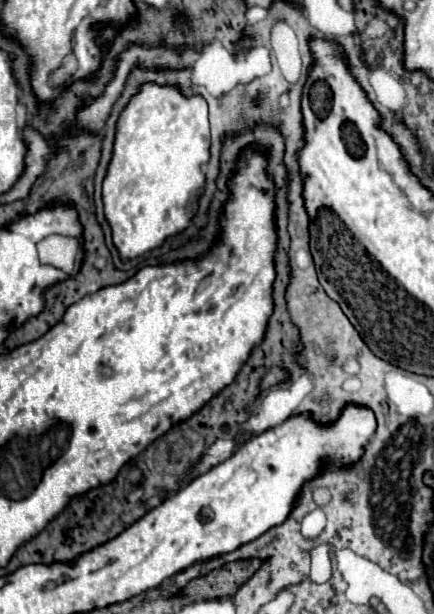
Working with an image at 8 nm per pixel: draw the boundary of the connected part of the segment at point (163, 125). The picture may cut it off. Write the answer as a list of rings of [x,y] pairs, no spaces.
[[[142,83],[116,121],[114,151],[102,183],[104,215],[112,229],[114,247],[122,263],[158,249],[166,239],[186,231],[198,215],[198,201],[206,187],[206,163],[210,161],[208,105],[202,95],[184,95],[178,85]]]

